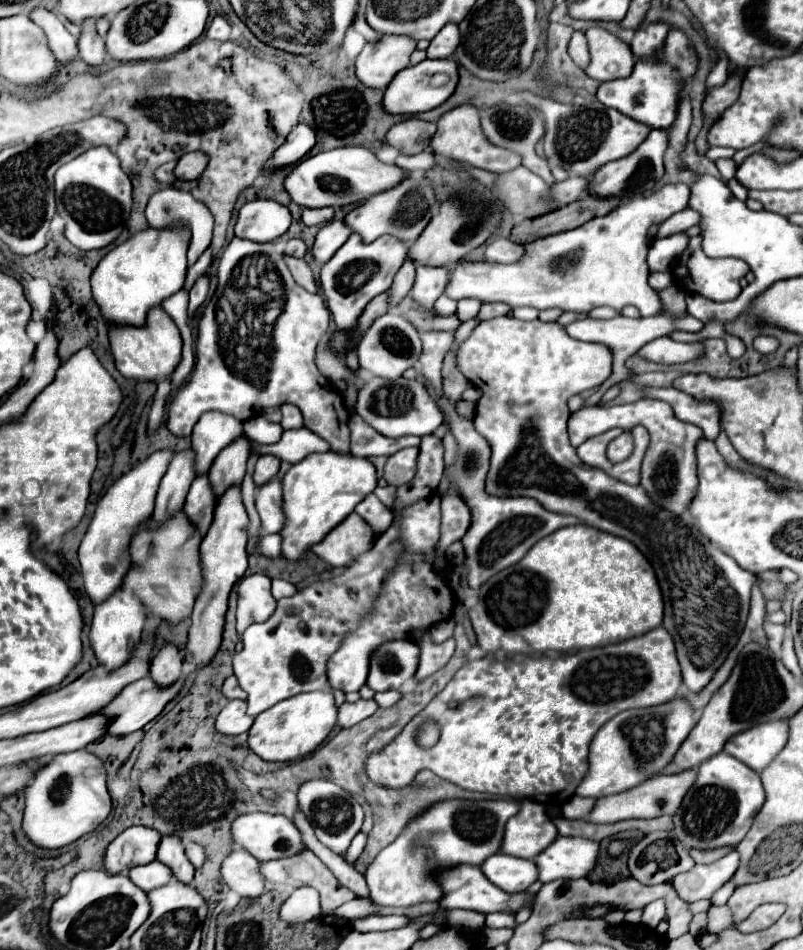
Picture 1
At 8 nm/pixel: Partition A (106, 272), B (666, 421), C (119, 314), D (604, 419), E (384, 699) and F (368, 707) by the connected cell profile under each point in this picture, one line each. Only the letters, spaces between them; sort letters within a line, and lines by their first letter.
A C
B D
E
F

